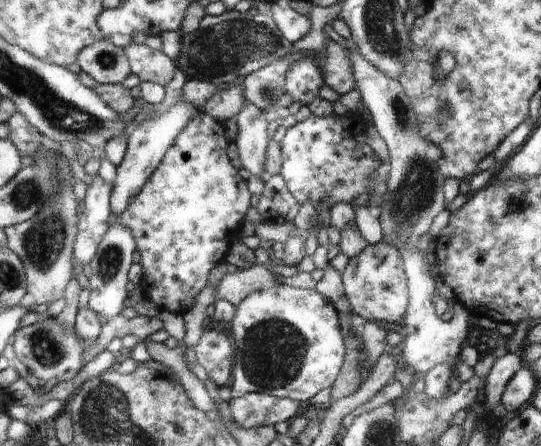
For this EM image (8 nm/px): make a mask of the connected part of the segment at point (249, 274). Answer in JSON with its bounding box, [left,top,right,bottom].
[217,265,282,307]

